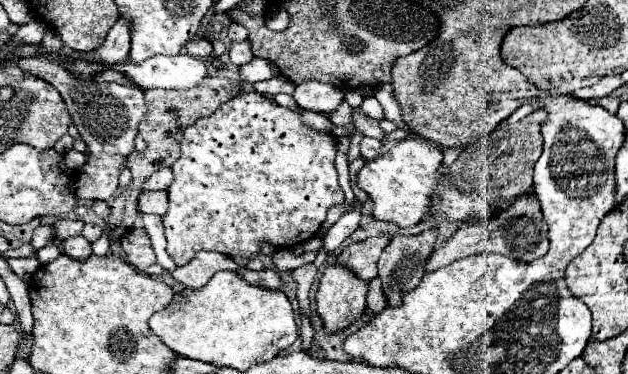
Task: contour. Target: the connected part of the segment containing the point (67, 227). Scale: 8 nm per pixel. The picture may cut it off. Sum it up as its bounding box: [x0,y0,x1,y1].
[53,219,83,239]

